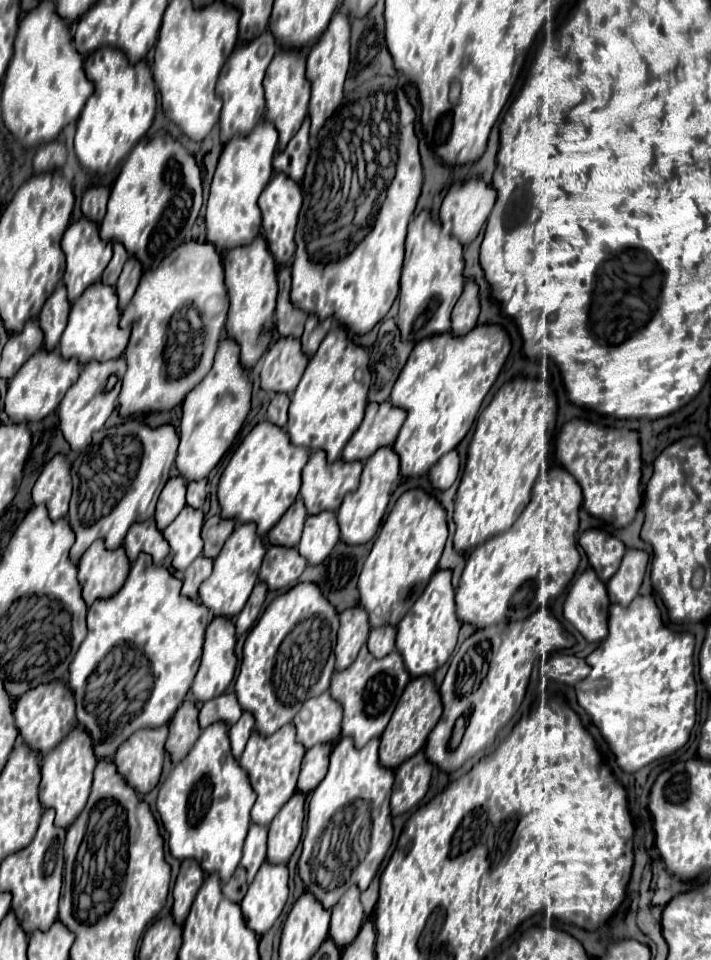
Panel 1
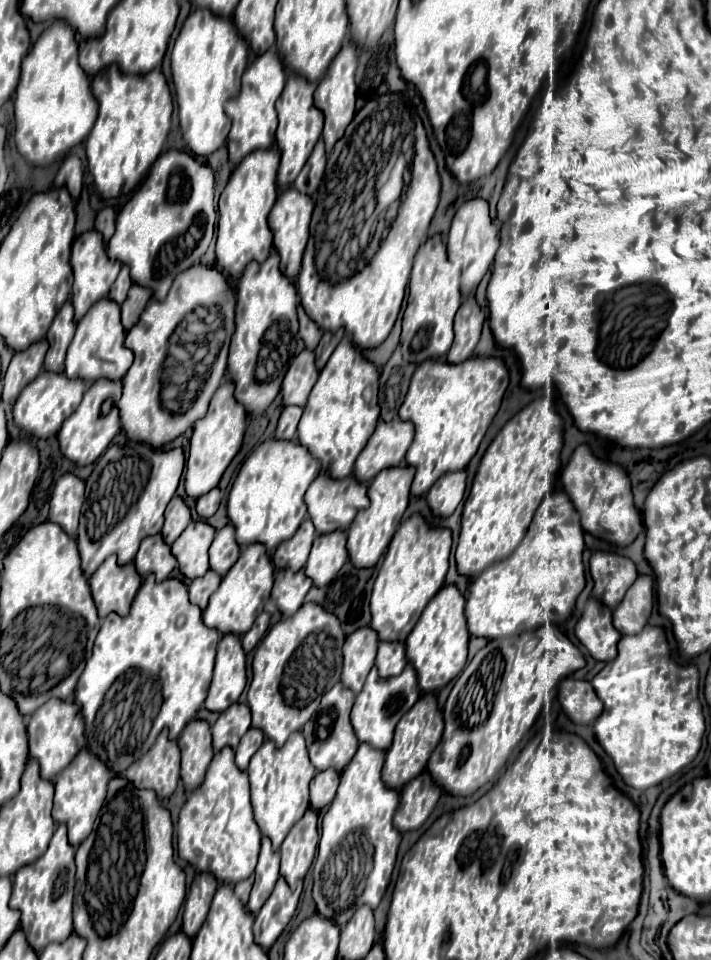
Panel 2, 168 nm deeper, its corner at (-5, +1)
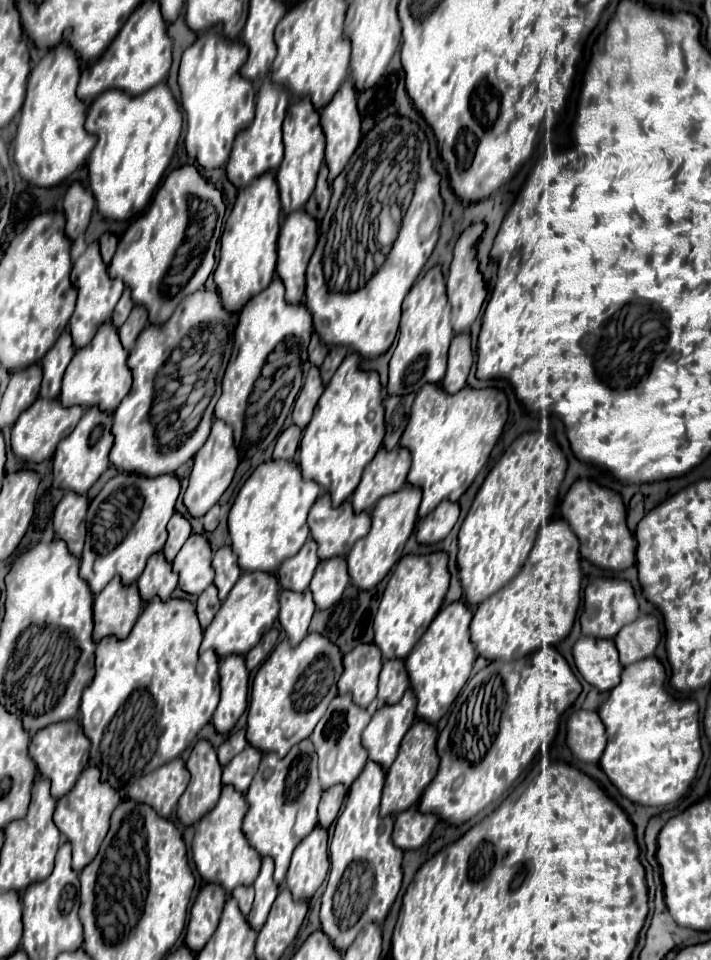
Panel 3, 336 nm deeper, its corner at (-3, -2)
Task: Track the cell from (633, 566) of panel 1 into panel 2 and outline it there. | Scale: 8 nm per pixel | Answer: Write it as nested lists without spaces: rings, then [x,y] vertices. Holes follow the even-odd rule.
[[[638,574],[634,586],[626,592],[622,602],[614,608],[614,628],[620,634],[640,632],[648,622],[652,610],[652,578],[648,574]]]

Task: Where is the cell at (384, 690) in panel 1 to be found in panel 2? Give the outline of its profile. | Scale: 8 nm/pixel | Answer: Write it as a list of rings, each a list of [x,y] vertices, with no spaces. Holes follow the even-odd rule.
[[[406,664],[402,674],[394,676],[394,678],[382,678],[382,676],[378,676],[376,668],[372,668],[362,690],[354,698],[352,726],[354,726],[356,738],[360,742],[370,744],[372,748],[386,750],[392,744],[392,736],[394,736],[394,728],[396,728],[398,720],[414,706],[414,702],[420,698],[420,694],[422,692],[418,690],[418,678],[410,664]]]

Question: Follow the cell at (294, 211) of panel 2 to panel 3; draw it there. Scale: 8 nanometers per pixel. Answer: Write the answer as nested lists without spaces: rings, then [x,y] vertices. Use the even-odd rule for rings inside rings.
[[[296,211],[290,213],[280,229],[280,237],[278,237],[278,277],[284,281],[286,285],[286,301],[288,303],[300,303],[304,297],[304,285],[306,285],[306,267],[308,261],[316,249],[316,241],[318,241],[318,225],[316,221],[306,213],[306,211]]]

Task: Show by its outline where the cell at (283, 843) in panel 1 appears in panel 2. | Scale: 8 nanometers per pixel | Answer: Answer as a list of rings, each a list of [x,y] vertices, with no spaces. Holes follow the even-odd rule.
[[[308,808],[306,814],[290,828],[288,836],[280,846],[280,856],[282,856],[280,874],[286,878],[290,886],[294,886],[306,876],[316,856],[320,840],[316,824],[318,824],[318,814],[312,808]]]

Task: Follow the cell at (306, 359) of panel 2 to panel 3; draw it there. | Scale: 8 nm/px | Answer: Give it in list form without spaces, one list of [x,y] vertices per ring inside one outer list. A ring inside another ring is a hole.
[[[312,367],[306,375],[304,387],[302,387],[302,391],[294,403],[294,411],[292,411],[292,419],[300,429],[304,429],[308,425],[308,421],[312,419],[312,413],[320,399],[320,393],[324,393],[324,383],[322,383],[318,367]]]

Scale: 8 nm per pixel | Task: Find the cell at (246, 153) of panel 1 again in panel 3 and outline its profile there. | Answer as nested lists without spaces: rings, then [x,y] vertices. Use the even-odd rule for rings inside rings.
[[[272,173],[258,177],[250,187],[238,191],[234,209],[224,225],[220,241],[220,261],[214,271],[222,307],[228,313],[240,313],[244,305],[264,291],[276,275],[276,241],[280,233],[280,197]]]

